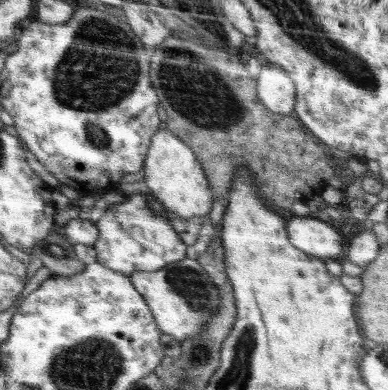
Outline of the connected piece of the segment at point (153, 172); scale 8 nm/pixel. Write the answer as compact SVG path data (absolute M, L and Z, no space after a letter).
M158 129L151 138L143 163L145 163L142 168L145 173L145 185L166 210L186 220L209 215L213 197L207 179L193 150L181 141L181 138L167 129Z

